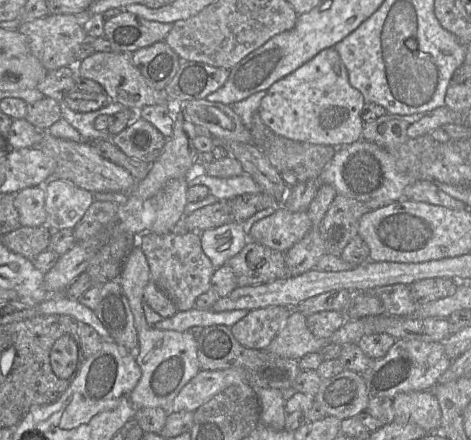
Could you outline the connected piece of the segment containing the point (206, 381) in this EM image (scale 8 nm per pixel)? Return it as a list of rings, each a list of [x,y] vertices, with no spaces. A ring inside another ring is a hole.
[[[228,368],[223,370],[200,370],[177,394],[168,408],[163,408],[167,414],[179,411],[195,412],[200,406],[209,401],[231,385],[248,383],[247,373],[243,369]]]

